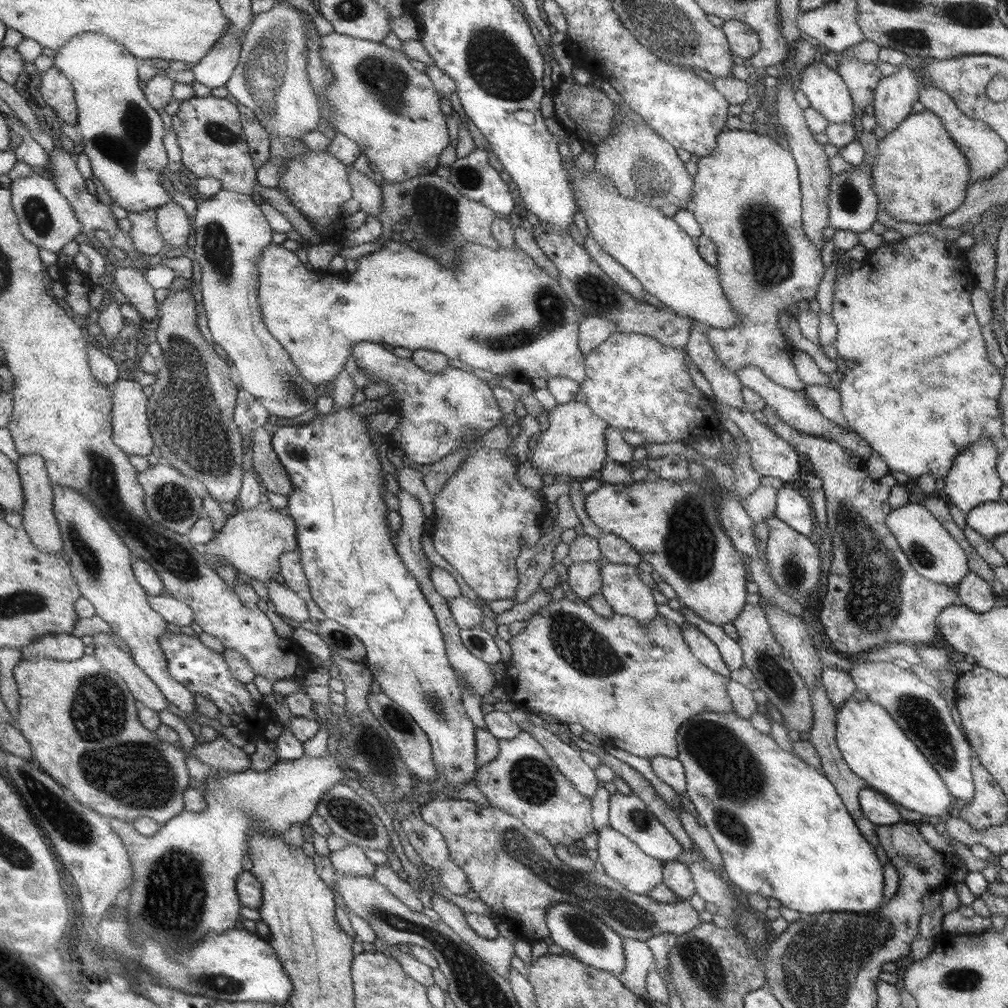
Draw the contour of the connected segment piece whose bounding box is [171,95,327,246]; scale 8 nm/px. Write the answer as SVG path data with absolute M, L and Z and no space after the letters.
M213 95L207 97L192 97L180 103L178 112L171 118L178 144L181 148L182 164L199 179L214 177L222 183L224 190L236 190L242 194L254 194L266 200L282 212L292 223L296 232L306 238L308 244L322 245L327 238L320 236L308 224L302 213L290 202L288 196L276 189L266 188L256 179L257 168L250 155L250 149L240 124L241 116L238 107L226 97Z

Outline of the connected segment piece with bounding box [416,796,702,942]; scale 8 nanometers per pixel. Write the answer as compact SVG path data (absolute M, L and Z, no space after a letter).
M433 796L431 799L423 798L416 806L416 811L424 822L431 823L442 832L451 850L452 858L467 872L472 890L478 892L478 899L496 913L498 920L503 920L518 938L528 942L538 942L551 937L547 912L556 903L578 906L582 911L606 923L618 935L640 941L648 941L660 934L682 936L702 924L698 912L692 908L689 900L678 903L658 903L647 894L634 894L606 873L572 869L558 857L555 847L544 835L528 828L519 818L500 810L500 807L492 807L490 804L483 807L470 799L447 797L446 800L441 800Z

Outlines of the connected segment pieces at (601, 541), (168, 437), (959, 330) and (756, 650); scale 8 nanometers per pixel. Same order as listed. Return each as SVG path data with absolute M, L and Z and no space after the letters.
M602 533L597 541L607 563L638 567L644 561L636 549L620 535Z
M187 288L171 291L162 302L158 314L157 342L161 346L163 357L159 372L155 374L156 382L152 385L153 394L148 399L148 423L162 461L174 466L190 480L202 482L213 500L233 503L238 494L241 494L240 484L243 484L244 476L242 462L245 454L239 427L232 422L238 388L228 376L230 366L214 352L212 345L198 329L194 308L196 302Z
M918 234L904 237L900 241L884 242L876 250L872 250L870 258L863 260L862 267L852 269L844 267L837 275L834 284L834 303L832 303L831 315L837 324L838 337L835 347L840 357L856 362L855 367L850 367L843 373L843 379L836 387L842 400L842 414L844 422L848 423L851 430L858 434L867 444L876 451L886 464L888 469L899 471L913 479L924 477L924 474L932 474L934 478L948 477L953 468L953 463L960 454L963 454L976 441L983 439L995 442L996 445L1005 445L1006 439L1003 434L1005 428L1004 419L1000 416L999 397L1002 388L1002 376L998 368L988 360L986 342L980 334L980 324L974 316L970 294L976 288L976 279L968 270L968 262L958 254L958 246L952 240L942 240L946 252L934 252L934 238L918 238Z
M760 604L744 606L743 613L734 620L731 631L740 643L743 666L750 669L750 672L756 677L759 688L766 693L768 701L780 711L784 718L783 726L788 730L808 732L813 725L811 690L795 669L794 663L784 658L783 647L775 638L775 632L772 630L763 607Z

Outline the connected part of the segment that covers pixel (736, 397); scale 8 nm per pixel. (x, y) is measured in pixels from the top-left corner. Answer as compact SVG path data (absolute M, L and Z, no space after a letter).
M698 322L692 323L691 340L684 348L691 360L710 382L716 404L730 405L738 409L745 408L743 402L743 383L738 375L724 366L716 354L705 328Z

